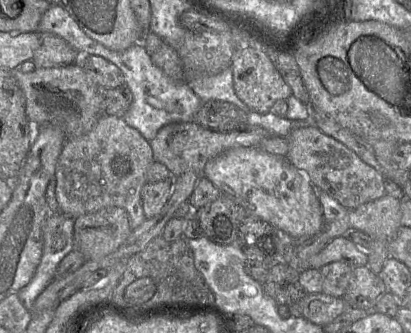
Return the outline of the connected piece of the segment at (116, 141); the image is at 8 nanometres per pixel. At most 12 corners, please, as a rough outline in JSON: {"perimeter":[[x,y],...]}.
{"perimeter":[[101,116],[65,141],[54,174],[59,212],[104,208],[146,220],[150,142]]}

